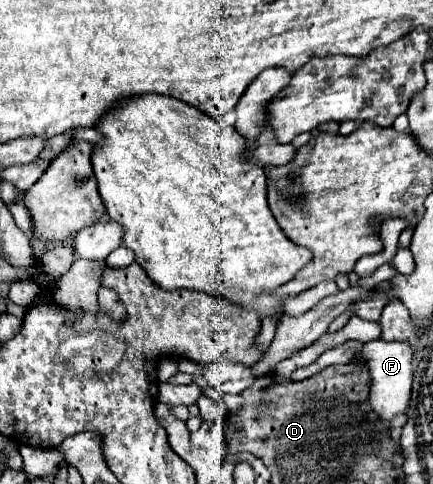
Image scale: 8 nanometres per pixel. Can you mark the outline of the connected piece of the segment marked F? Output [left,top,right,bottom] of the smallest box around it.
[361,339,415,423]

